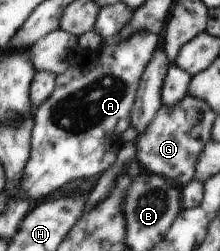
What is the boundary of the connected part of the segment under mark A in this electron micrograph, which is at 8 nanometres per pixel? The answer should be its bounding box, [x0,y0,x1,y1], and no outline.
[22,31,161,204]

